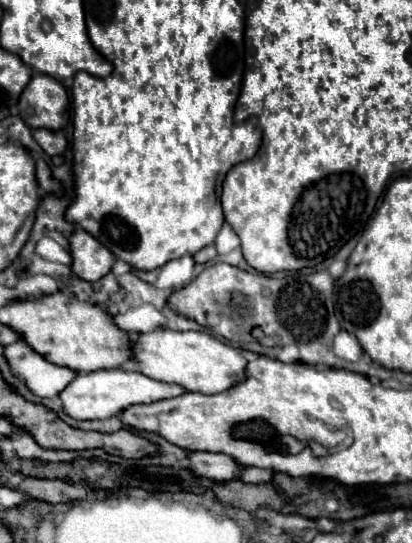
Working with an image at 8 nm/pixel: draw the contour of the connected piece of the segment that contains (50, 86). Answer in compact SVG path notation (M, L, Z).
M33 75L19 99L19 115L31 127L61 129L69 123L71 100L62 83L49 75Z

